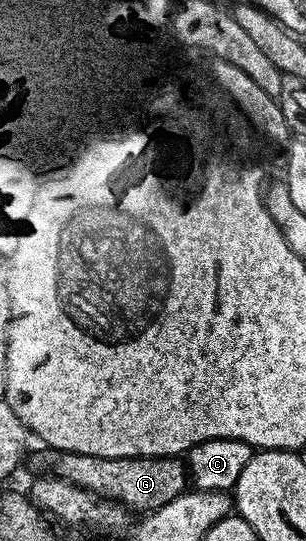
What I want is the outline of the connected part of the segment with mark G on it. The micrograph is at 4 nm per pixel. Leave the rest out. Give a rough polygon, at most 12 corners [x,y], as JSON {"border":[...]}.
{"border":[[40,449],[45,467],[130,512],[185,494],[186,464]]}

